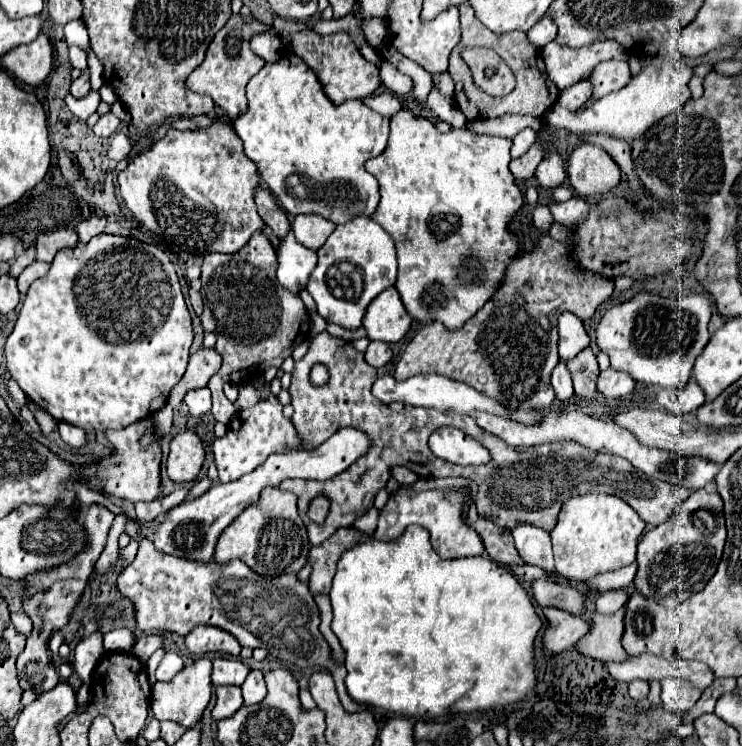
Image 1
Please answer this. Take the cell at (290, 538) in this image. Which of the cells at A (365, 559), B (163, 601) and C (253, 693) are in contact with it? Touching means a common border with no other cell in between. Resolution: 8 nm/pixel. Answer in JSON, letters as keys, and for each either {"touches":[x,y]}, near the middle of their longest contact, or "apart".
{"A":"apart","B":{"touches":[252,569]},"C":"apart"}

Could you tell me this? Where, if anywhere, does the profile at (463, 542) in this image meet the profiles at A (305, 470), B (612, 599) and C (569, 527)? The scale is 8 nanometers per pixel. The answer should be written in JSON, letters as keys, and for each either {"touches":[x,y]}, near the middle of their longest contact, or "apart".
{"A":"apart","B":"apart","C":"apart"}

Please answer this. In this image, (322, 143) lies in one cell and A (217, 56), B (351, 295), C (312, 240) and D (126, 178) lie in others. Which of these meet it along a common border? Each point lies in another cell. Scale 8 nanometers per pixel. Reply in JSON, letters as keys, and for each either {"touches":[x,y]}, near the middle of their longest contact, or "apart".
{"A":{"touches":[245,92]},"B":{"touches":[352,218]},"C":{"touches":[318,215]},"D":{"touches":[245,153]}}

